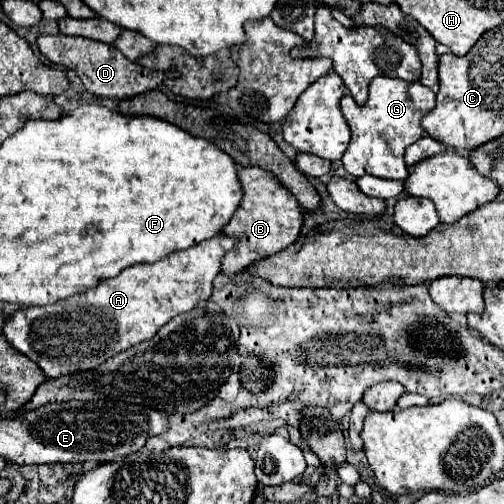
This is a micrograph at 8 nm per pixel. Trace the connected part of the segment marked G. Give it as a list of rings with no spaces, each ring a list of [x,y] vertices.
[[[374,77],[370,81],[370,95],[364,105],[358,105],[352,95],[340,101],[342,115],[350,127],[350,143],[344,151],[342,165],[354,175],[374,175],[382,179],[406,179],[408,167],[404,163],[404,149],[424,135],[420,119],[436,105],[432,89],[422,83],[408,83],[390,77]]]

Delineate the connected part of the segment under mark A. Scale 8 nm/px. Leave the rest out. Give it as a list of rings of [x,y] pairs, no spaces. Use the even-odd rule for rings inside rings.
[[[216,235],[216,239],[208,239],[208,243],[198,243],[196,247],[190,247],[188,251],[176,251],[172,255],[166,255],[164,259],[156,263],[140,263],[124,269],[120,275],[112,279],[104,279],[98,287],[88,289],[84,293],[72,295],[68,299],[62,299],[52,305],[40,307],[40,319],[36,319],[36,307],[18,309],[6,323],[4,323],[4,335],[6,341],[24,353],[28,359],[32,359],[46,377],[60,377],[64,373],[78,373],[88,371],[104,363],[106,359],[114,357],[116,353],[138,345],[142,341],[152,339],[156,331],[174,319],[180,313],[192,311],[196,305],[208,301],[212,295],[212,279],[220,273],[222,257],[236,245],[236,239],[226,235]]]

